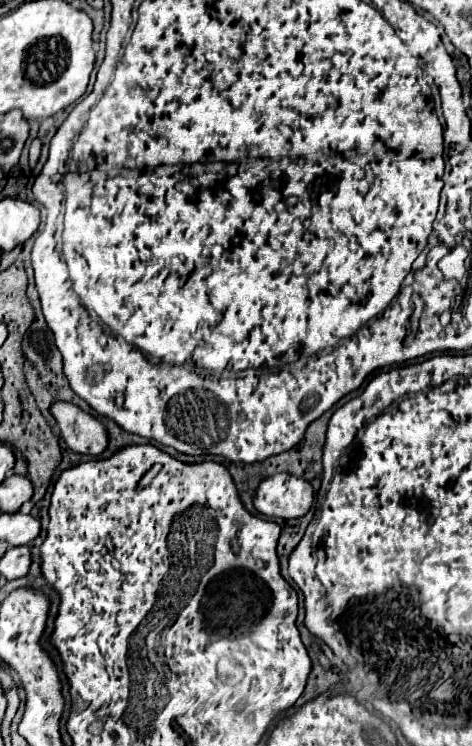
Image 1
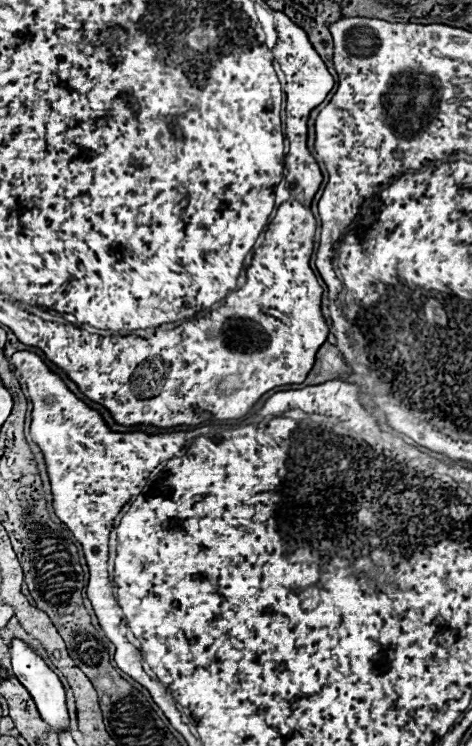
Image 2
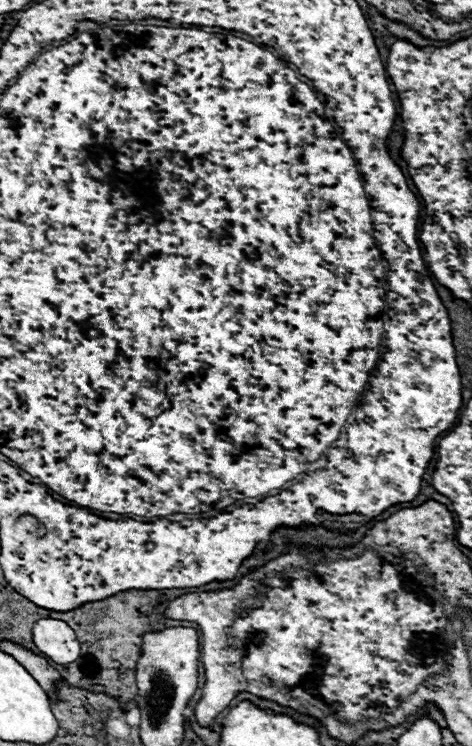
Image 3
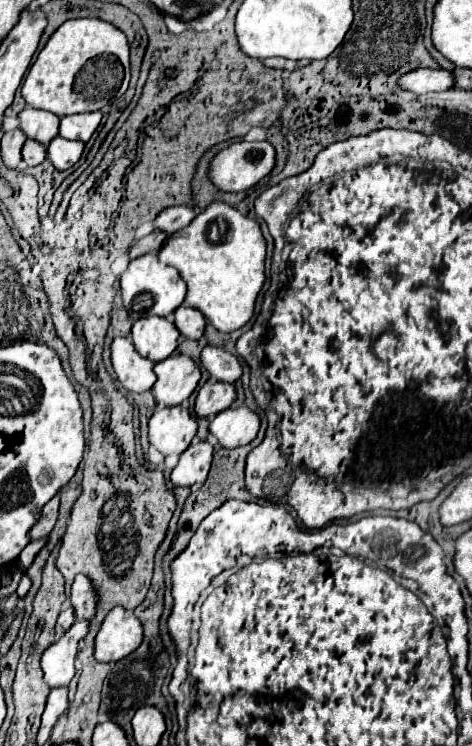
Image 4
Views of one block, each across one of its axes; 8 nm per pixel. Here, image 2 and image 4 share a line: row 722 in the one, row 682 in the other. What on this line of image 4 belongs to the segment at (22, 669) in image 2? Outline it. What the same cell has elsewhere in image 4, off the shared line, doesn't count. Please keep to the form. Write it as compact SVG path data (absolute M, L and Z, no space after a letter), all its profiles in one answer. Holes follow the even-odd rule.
M76 620L74 626L64 634L64 638L46 648L42 656L42 670L44 680L50 684L50 688L68 686L74 678L74 660L78 654L78 644L88 634L88 628L90 620Z

